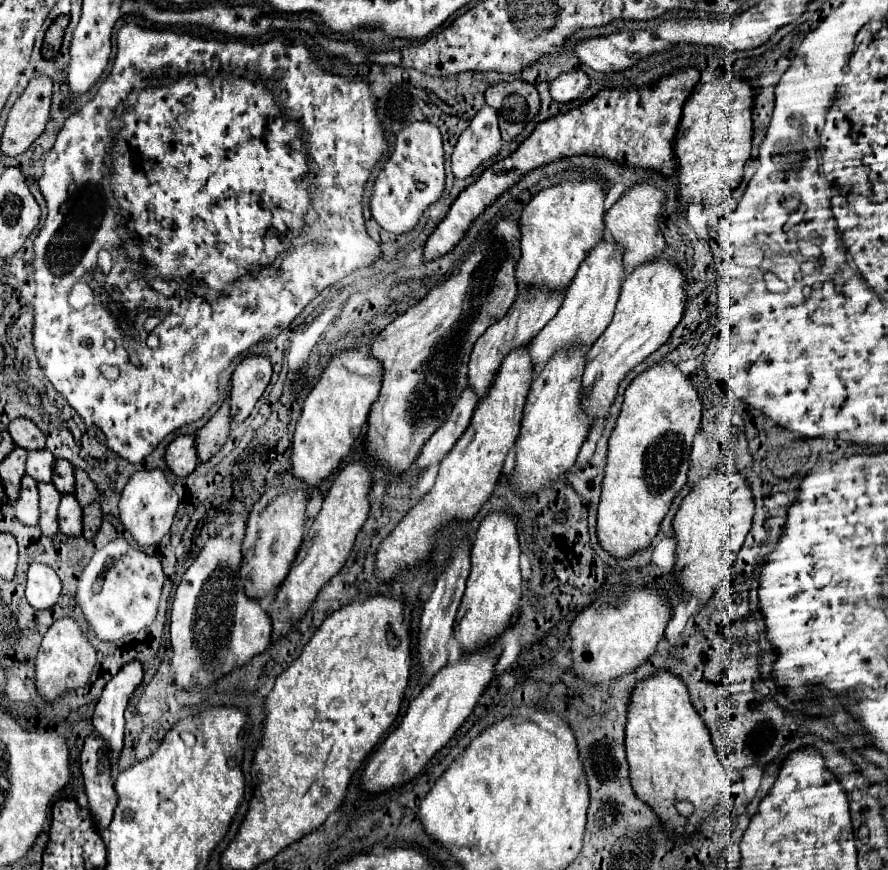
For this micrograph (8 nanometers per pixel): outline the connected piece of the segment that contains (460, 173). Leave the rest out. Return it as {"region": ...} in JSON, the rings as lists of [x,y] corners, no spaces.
{"region":[[[482,106],[476,116],[470,120],[470,126],[460,134],[456,146],[454,146],[454,152],[452,152],[452,172],[456,178],[466,178],[470,176],[484,160],[492,158],[494,154],[498,154],[502,146],[502,138],[500,138],[500,130],[498,130],[498,116],[496,116],[496,110],[492,106]]]}

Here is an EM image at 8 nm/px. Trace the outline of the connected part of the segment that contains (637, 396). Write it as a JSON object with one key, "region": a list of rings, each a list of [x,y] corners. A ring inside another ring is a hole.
{"region":[[[660,360],[654,368],[638,374],[624,392],[622,410],[616,420],[616,428],[608,440],[606,470],[602,480],[602,498],[598,504],[598,540],[604,550],[616,558],[626,558],[632,552],[646,548],[656,536],[662,518],[666,516],[674,496],[686,484],[686,474],[690,466],[690,446],[700,426],[702,402],[698,390],[682,370],[668,362]]]}

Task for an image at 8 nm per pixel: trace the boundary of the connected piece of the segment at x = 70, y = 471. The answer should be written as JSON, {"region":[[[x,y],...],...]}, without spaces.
{"region":[[[56,458],[56,468],[52,470],[52,484],[56,484],[58,492],[68,494],[74,492],[74,466],[68,460]]]}

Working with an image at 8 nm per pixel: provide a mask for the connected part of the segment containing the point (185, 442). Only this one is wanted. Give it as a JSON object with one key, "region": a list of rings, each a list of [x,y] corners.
{"region":[[[184,434],[178,436],[166,450],[166,462],[176,476],[188,476],[198,464],[196,456],[196,436]]]}

